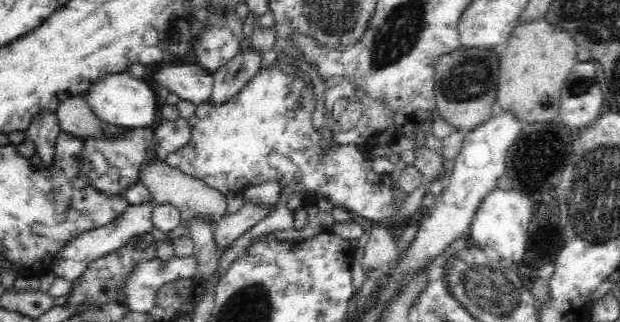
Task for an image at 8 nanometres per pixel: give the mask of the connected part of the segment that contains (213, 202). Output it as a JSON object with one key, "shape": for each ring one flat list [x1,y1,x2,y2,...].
{"shape":[[158,151,160,156,151,157,145,164,145,168,141,170,141,181,149,189,155,204,172,204,180,210,181,222,178,227,169,230,164,239,154,239,152,242,137,242,135,249,139,252,146,249,154,248,156,255,161,260,167,260,174,254,172,240,179,237,189,236,189,222,194,217,207,218,214,226,218,224,219,220,226,214,227,196,219,190,212,189,207,186,205,182,198,178,187,176,181,173,178,169,173,169,169,166,162,152]]}

